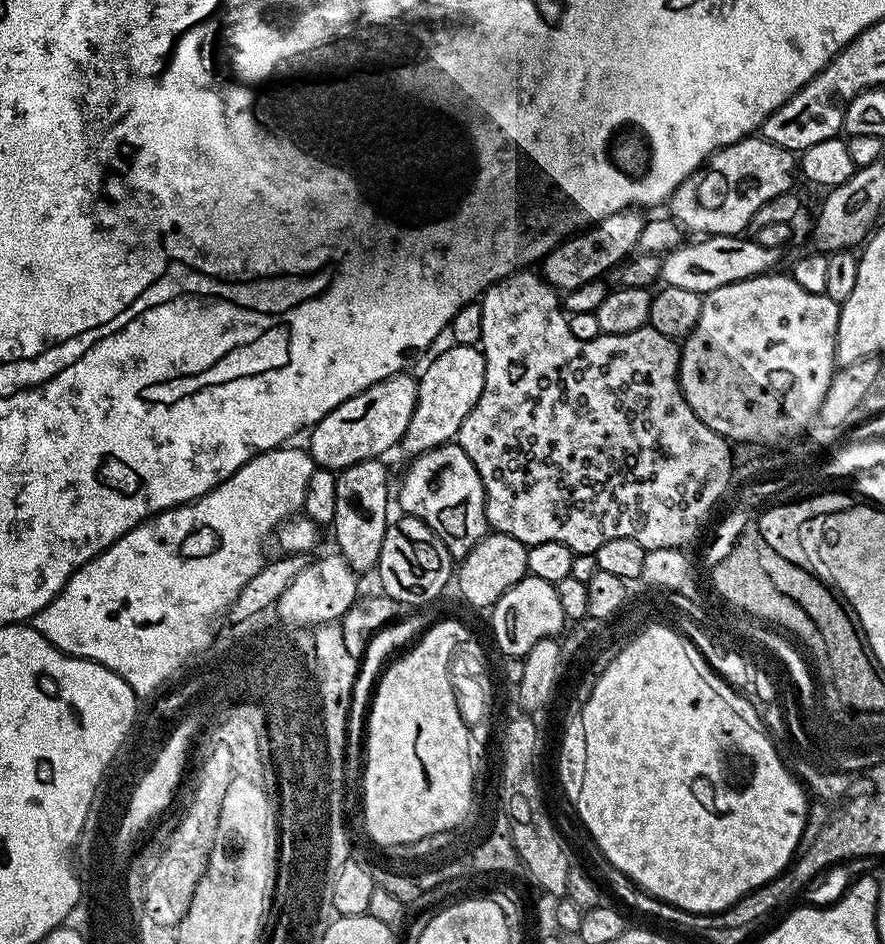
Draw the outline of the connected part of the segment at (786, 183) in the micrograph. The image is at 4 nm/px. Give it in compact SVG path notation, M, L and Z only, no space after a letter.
M760 134L745 136L738 143L721 148L708 157L704 166L672 195L670 216L688 234L739 236L751 225L754 214L770 202L770 198L793 191L797 187L796 180L797 153L774 146L774 142Z

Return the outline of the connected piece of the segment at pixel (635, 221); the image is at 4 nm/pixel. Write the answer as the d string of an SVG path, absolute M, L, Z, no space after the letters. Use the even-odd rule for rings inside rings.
M625 210L565 239L544 257L542 261L544 279L564 294L586 286L591 280L600 280L603 272L623 265L637 251L645 223L646 216L643 211Z

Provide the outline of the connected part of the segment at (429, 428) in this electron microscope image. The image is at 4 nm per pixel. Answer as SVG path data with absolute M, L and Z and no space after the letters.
M452 344L441 356L434 357L424 377L419 377L418 402L410 418L410 426L406 426L406 434L399 442L399 451L404 451L408 458L415 458L423 452L455 441L459 437L462 422L466 422L478 398L482 398L485 382L486 362L479 347Z

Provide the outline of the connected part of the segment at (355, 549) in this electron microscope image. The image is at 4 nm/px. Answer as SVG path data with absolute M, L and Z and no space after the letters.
M383 459L367 460L345 468L337 475L337 509L330 525L339 555L357 574L377 567L382 554L382 538L390 523L388 516L388 468Z

